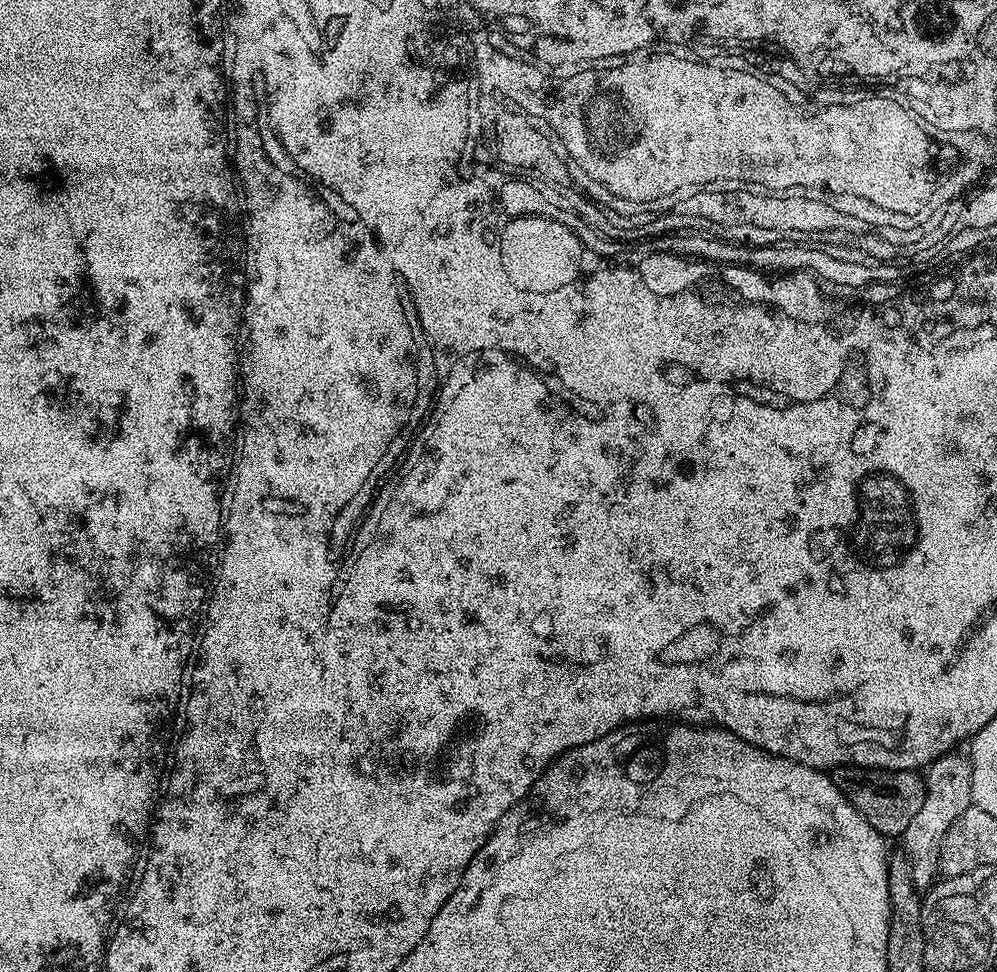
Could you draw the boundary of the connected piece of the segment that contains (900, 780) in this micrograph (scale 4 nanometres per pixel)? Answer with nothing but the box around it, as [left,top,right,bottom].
[830,766,926,838]

